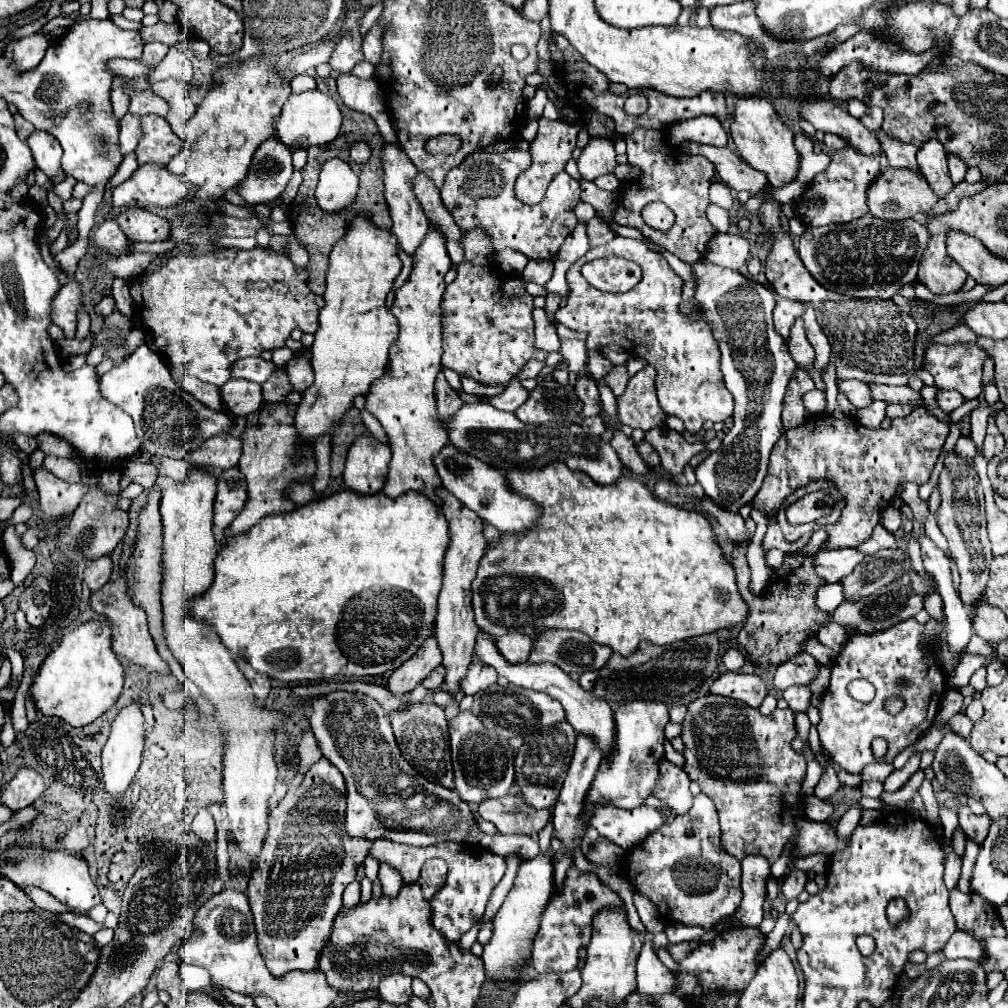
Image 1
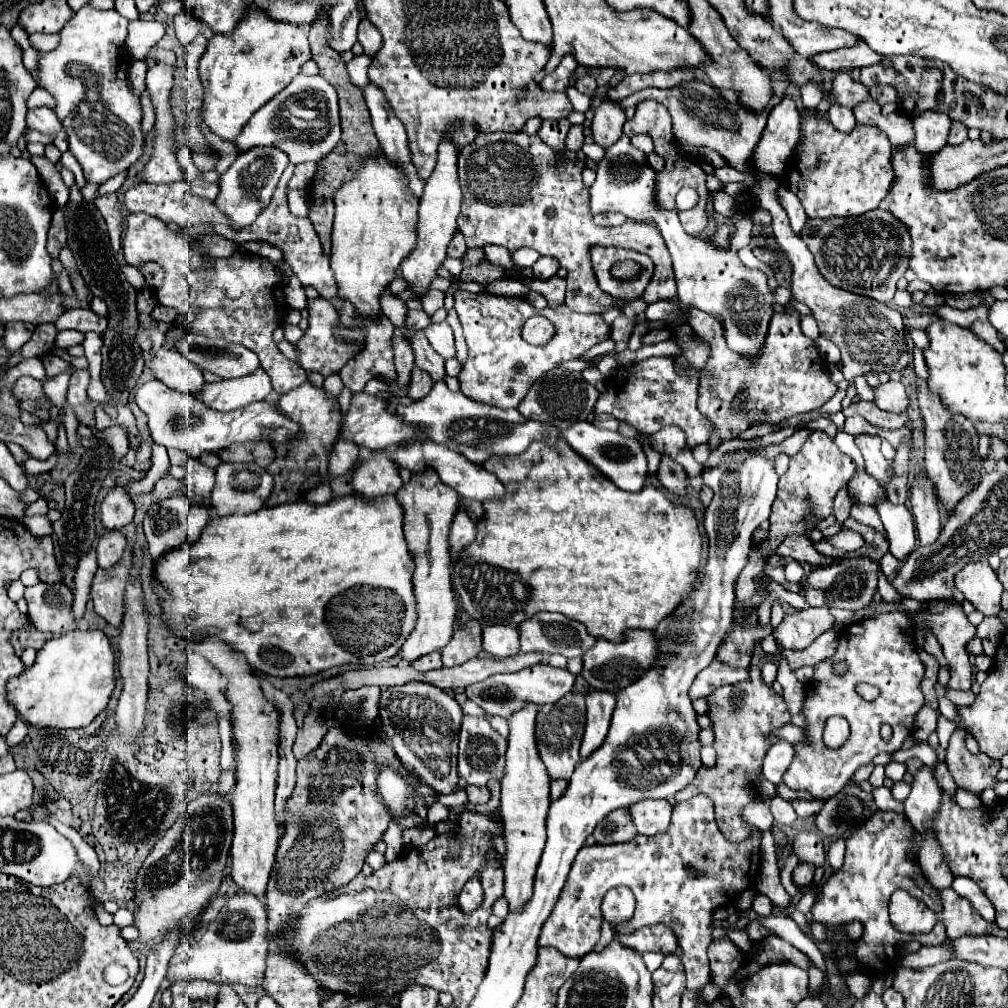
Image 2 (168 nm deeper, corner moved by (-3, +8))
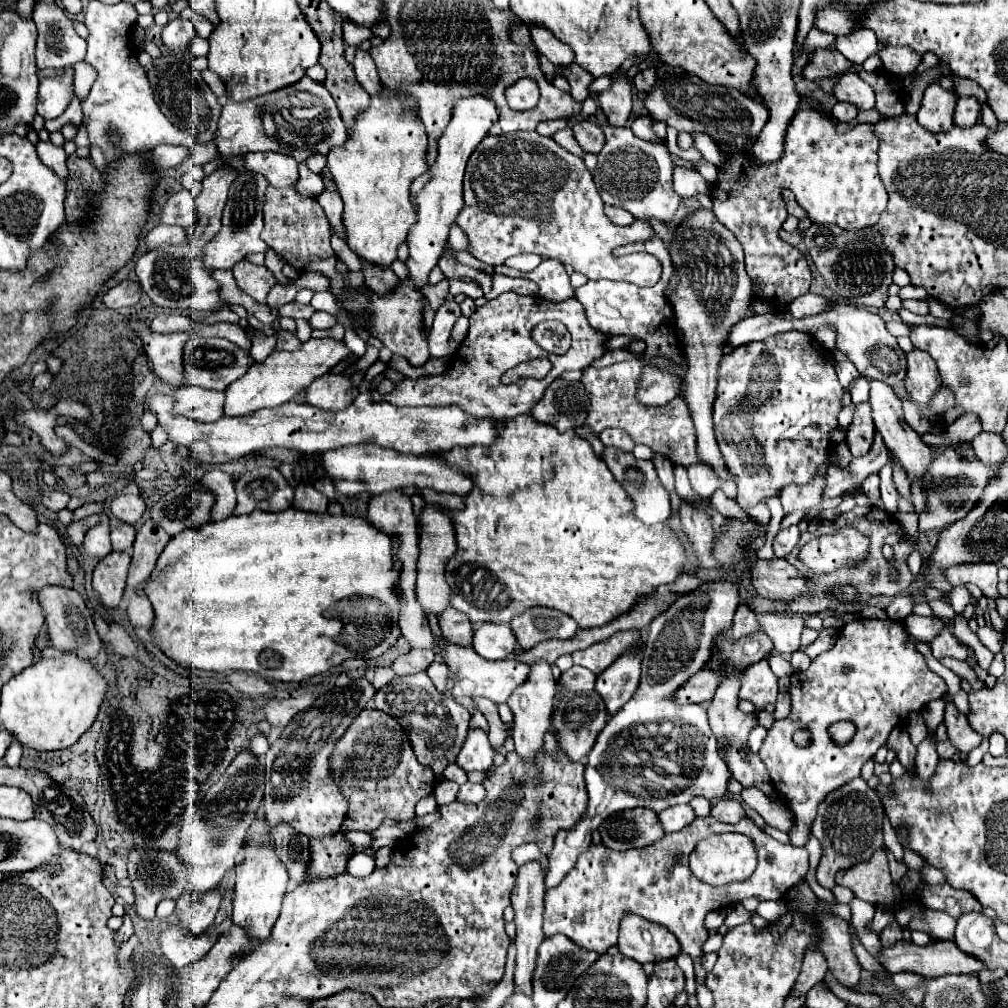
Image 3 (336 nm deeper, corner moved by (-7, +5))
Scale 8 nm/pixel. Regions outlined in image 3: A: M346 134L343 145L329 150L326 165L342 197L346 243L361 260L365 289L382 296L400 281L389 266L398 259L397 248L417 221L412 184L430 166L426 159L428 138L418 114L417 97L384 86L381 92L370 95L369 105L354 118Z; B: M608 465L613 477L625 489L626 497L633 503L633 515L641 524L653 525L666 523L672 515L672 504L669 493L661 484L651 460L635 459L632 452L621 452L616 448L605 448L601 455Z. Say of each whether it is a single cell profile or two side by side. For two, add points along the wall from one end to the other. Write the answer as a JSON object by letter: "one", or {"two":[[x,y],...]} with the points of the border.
{"A":{"two":[[361,260],[363,259],[389,268]]},"B":"one"}

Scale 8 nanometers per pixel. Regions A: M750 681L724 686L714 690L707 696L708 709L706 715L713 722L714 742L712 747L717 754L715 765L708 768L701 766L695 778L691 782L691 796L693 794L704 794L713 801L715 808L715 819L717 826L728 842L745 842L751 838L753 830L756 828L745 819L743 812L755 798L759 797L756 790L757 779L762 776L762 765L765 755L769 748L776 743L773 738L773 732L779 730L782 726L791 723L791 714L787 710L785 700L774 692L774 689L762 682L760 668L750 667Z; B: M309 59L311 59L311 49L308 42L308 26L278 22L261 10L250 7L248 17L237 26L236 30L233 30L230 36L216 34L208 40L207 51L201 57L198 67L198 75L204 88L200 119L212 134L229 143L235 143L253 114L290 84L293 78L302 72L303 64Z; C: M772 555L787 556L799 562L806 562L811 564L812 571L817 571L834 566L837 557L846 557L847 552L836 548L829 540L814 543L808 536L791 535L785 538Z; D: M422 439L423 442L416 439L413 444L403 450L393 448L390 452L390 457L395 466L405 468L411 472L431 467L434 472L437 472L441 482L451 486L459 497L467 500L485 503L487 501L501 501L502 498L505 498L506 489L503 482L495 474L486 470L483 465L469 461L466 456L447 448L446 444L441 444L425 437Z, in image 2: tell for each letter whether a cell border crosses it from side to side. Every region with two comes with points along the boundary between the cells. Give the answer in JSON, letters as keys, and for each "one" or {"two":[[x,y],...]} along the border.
{"A":"one","B":"one","C":{"two":[[814,543],[813,545],[821,553],[836,557]]},"D":"one"}

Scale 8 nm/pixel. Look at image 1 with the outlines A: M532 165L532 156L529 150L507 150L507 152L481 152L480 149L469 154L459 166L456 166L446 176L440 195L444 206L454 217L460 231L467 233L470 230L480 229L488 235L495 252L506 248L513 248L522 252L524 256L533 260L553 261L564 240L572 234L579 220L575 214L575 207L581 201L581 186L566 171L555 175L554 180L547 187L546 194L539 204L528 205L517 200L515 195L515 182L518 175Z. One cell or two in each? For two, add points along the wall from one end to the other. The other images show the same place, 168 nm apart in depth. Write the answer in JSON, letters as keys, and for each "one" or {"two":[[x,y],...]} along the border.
{"A":"one"}

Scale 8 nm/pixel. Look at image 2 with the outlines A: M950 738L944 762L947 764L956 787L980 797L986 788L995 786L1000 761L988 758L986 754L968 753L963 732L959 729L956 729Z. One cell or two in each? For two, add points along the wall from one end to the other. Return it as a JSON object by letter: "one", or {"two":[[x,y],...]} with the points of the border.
{"A":"one"}

